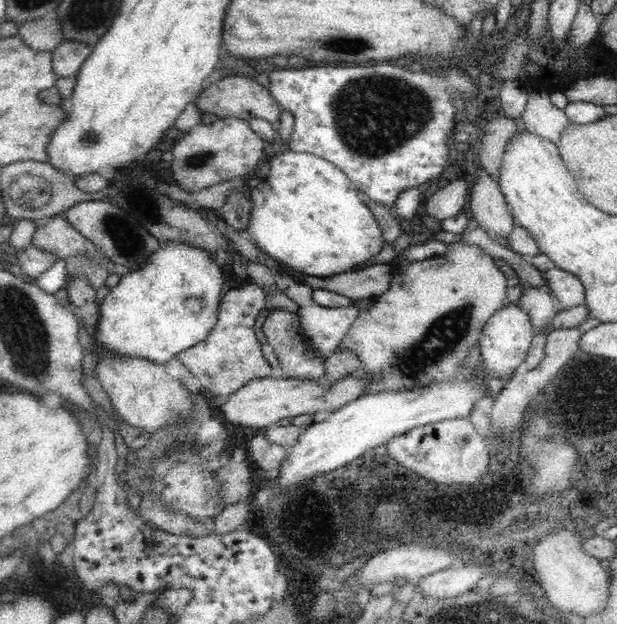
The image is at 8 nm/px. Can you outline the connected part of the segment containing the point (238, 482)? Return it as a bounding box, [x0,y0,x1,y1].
[216,460,253,511]

